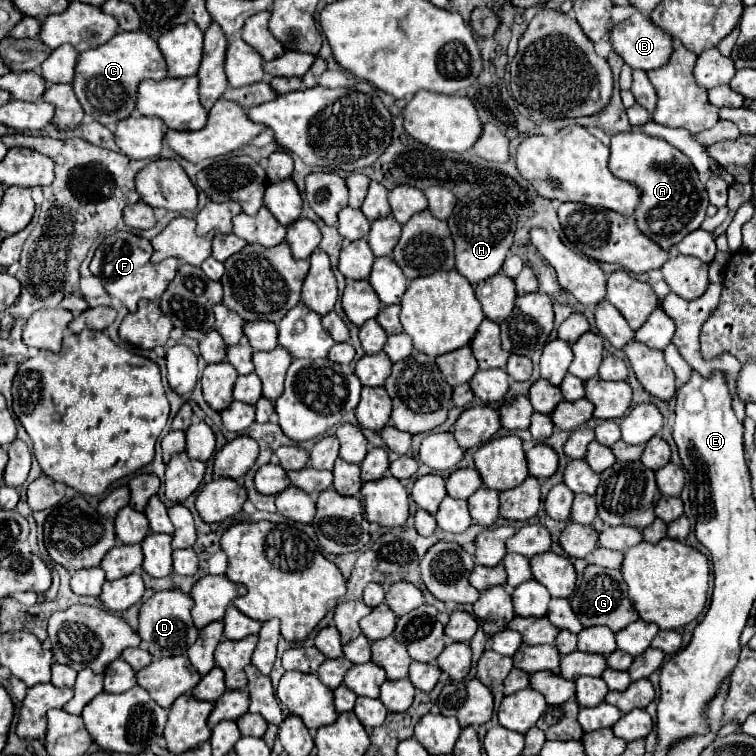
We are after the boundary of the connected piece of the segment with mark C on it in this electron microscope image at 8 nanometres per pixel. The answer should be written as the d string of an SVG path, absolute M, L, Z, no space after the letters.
M120 31L108 43L80 53L80 61L76 61L76 77L72 81L72 89L86 115L102 125L116 125L120 119L134 115L138 83L142 79L160 81L164 77L166 61L156 41L142 31Z

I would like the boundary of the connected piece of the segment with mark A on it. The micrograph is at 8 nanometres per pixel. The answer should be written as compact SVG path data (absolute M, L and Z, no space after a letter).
M640 131L614 135L610 143L608 169L618 179L640 189L640 203L634 211L636 225L662 249L672 249L678 245L688 233L698 229L706 217L708 195L694 165L684 153L660 137L650 137Z

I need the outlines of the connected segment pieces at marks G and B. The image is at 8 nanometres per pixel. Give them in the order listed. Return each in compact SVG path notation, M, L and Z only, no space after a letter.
M600 565L586 567L584 577L582 577L582 581L572 597L572 609L584 627L606 625L614 633L618 633L620 629L630 625L632 621L638 621L638 613L628 599L628 587L624 583L622 571L620 569L606 569Z
M640 11L612 27L610 43L626 65L642 71L658 69L672 55L672 37Z

